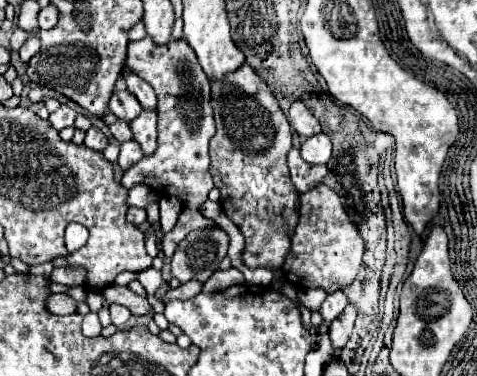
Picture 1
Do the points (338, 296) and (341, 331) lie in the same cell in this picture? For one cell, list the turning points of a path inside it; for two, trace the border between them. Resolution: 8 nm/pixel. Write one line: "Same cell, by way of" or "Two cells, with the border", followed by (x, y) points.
Two cells, with the border (326, 326), (337, 319), (347, 308), (347, 305), (350, 304)

